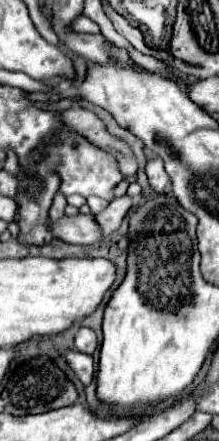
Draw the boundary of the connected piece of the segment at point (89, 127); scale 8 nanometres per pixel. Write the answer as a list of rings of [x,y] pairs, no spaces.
[[[72,108],[64,112],[64,122],[68,130],[82,134],[90,142],[94,142],[98,148],[114,154],[124,176],[132,176],[132,178],[136,176],[138,162],[136,162],[136,156],[132,154],[132,148],[118,136],[110,134],[98,116],[94,116],[92,112],[84,108]]]

